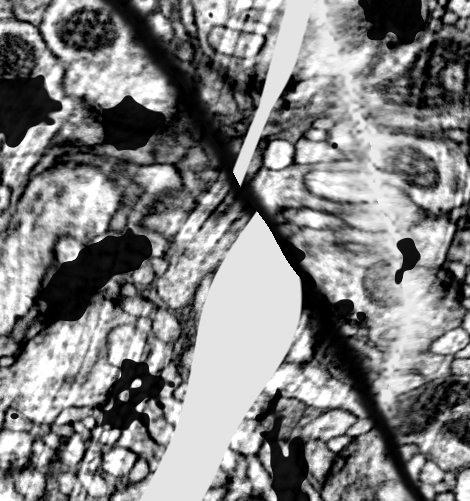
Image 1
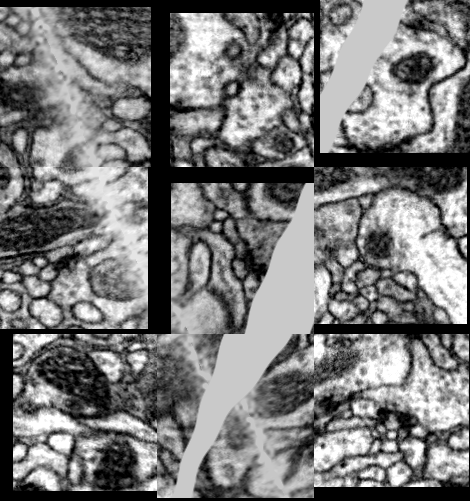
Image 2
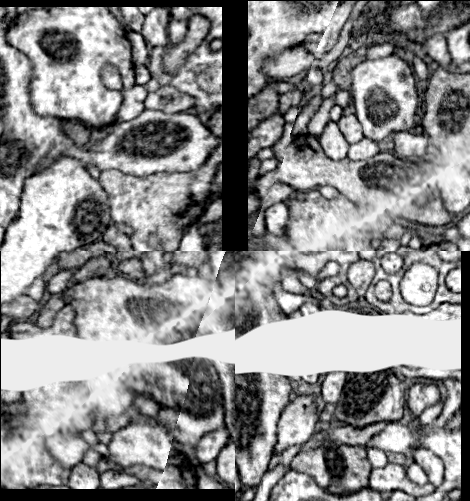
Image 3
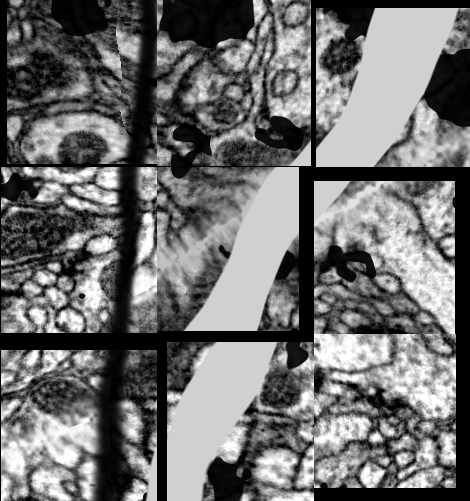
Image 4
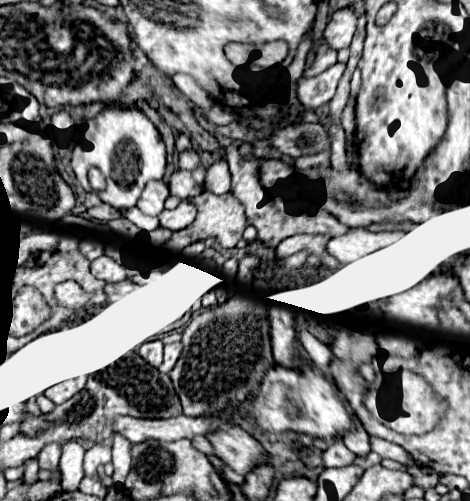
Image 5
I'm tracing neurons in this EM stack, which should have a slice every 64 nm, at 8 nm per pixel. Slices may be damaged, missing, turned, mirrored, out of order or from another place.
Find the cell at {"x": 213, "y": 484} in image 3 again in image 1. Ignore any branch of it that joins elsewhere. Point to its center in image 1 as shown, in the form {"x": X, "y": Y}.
{"x": 243, "y": 435}

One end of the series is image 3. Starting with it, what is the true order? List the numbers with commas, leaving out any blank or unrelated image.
3, 2, 4, 5, 1

